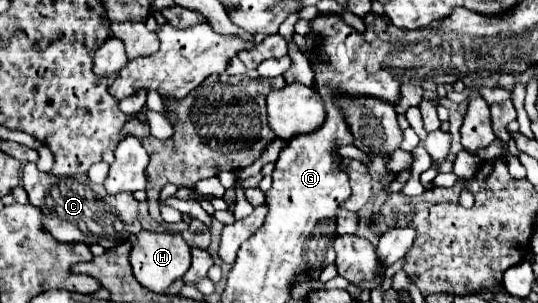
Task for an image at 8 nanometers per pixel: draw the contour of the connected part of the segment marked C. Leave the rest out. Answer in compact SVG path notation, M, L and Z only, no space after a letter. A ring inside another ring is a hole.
M25 164L23 188L29 194L29 202L43 210L43 226L59 242L83 242L87 246L101 244L105 250L109 250L141 230L137 222L139 204L133 194L123 192L111 196L107 190L103 190L103 186L89 182L87 174L59 178L39 172L37 164Z

